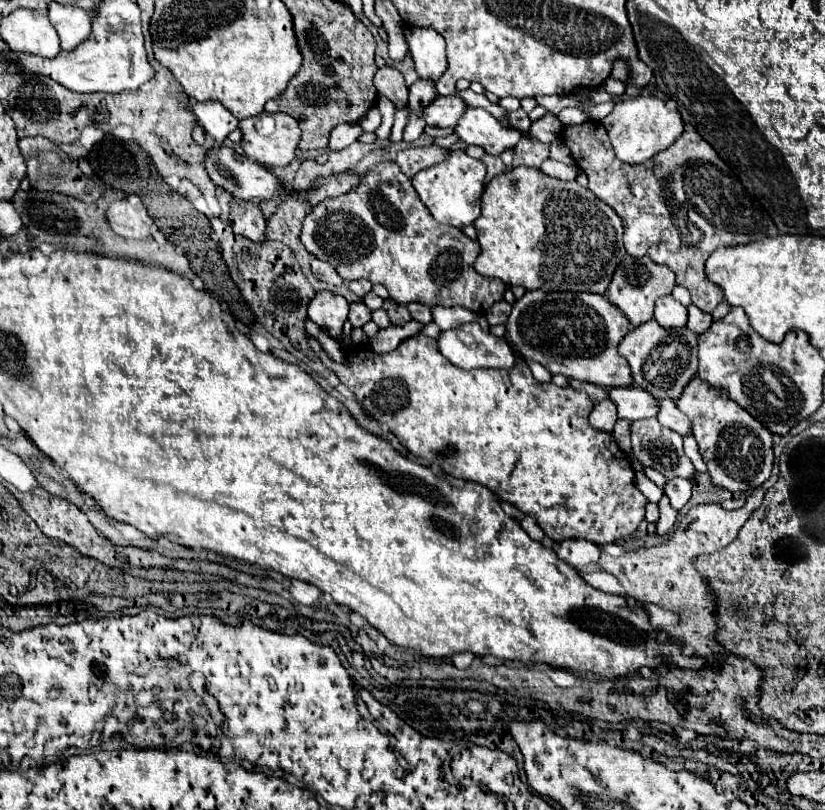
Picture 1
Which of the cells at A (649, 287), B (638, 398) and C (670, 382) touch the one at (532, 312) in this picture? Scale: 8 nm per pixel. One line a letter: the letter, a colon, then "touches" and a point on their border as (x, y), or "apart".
A: touches (618, 308)
B: touches (621, 387)
C: touches (624, 356)

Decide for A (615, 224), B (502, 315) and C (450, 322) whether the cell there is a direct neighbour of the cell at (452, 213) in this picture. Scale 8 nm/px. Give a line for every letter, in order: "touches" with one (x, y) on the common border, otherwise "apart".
A: touches (480, 204)
B: apart
C: apart

